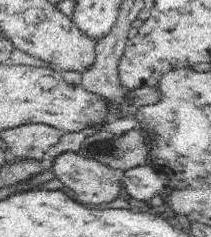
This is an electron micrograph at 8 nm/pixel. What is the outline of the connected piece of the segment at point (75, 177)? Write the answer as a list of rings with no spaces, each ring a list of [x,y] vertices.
[[[63,152],[51,165],[51,171],[59,181],[75,193],[81,203],[109,203],[119,197],[121,180],[113,168],[94,159],[83,157],[78,152]]]

